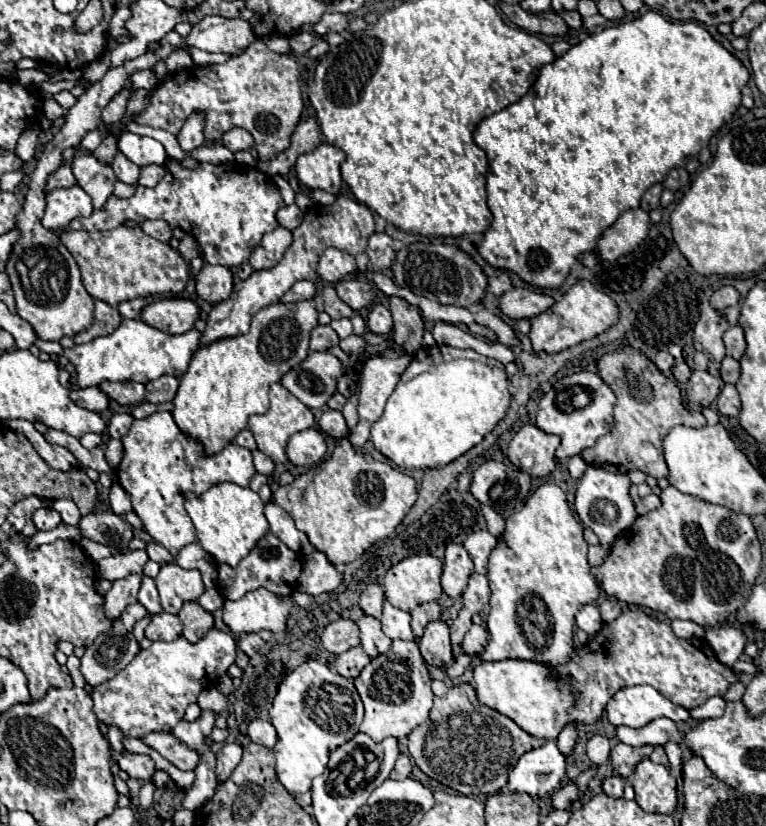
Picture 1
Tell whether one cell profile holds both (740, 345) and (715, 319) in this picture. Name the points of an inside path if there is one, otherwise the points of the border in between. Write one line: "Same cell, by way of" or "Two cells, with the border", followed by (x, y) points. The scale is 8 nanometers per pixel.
Two cells, with the border (726, 355), (722, 336), (724, 335), (724, 332), (726, 332), (726, 330), (728, 330), (728, 328), (732, 326)

